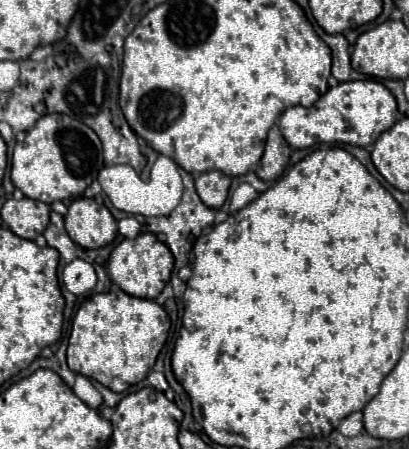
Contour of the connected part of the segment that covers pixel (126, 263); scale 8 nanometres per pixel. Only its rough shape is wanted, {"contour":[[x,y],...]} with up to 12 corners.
{"contour":[[151,232],[125,238],[109,278],[127,294],[155,298],[173,272],[171,250]]}

